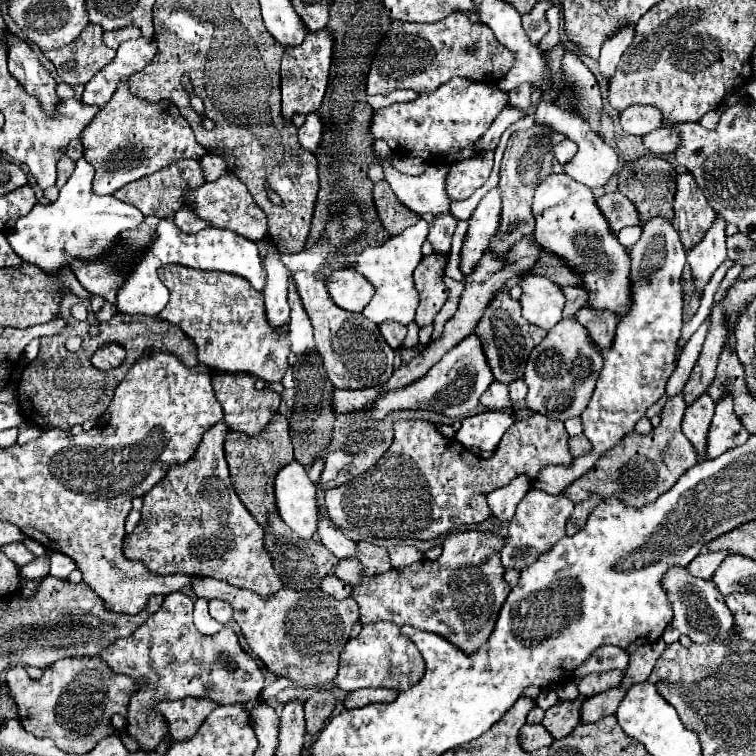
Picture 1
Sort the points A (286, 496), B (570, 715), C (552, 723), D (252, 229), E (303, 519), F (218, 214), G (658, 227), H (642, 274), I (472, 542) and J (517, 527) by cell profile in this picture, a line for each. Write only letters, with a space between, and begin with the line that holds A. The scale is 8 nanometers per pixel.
A E
B C
D F
G H
I
J

